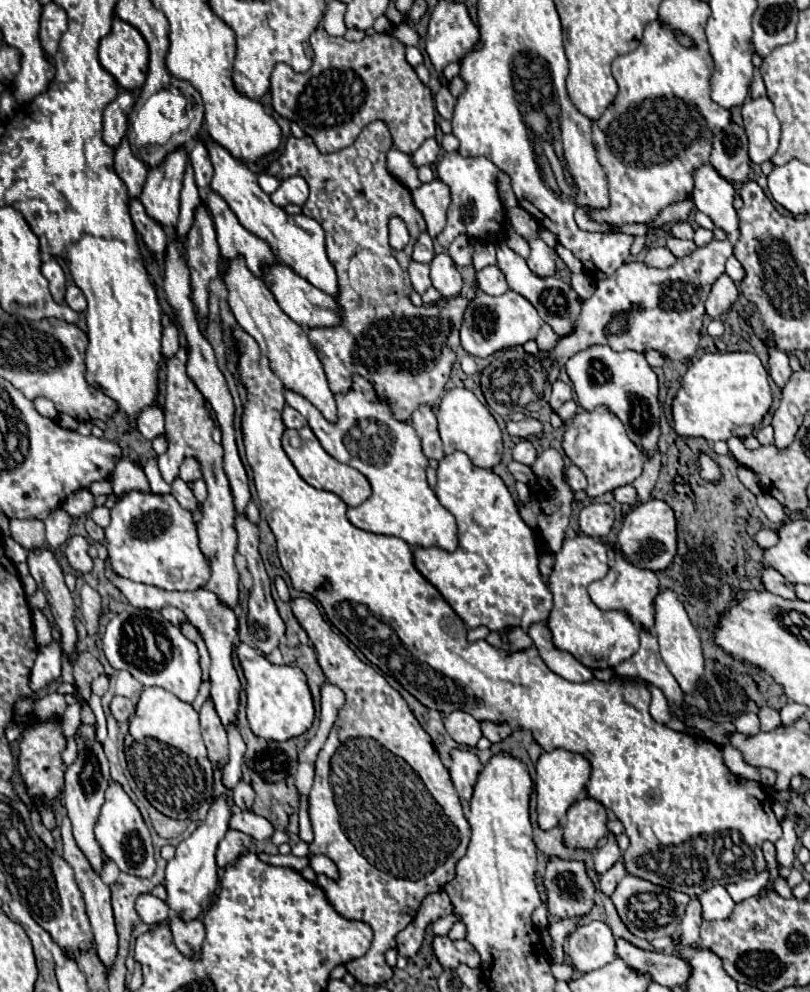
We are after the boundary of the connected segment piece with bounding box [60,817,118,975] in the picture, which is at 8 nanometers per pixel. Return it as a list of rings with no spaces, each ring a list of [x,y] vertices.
[[[68,817],[62,819],[60,829],[62,829],[62,843],[64,843],[62,857],[74,869],[76,883],[78,883],[78,887],[82,891],[82,897],[84,897],[84,903],[86,903],[86,915],[90,917],[90,925],[92,925],[92,931],[94,931],[94,947],[96,947],[96,953],[98,953],[100,961],[104,961],[106,975],[110,975],[112,973],[112,965],[116,961],[116,953],[118,953],[118,933],[116,933],[116,927],[114,927],[114,915],[112,915],[112,905],[110,905],[110,889],[108,889],[108,885],[102,883],[102,879],[94,873],[94,869],[90,867],[90,863],[82,855],[82,851],[76,847]]]

